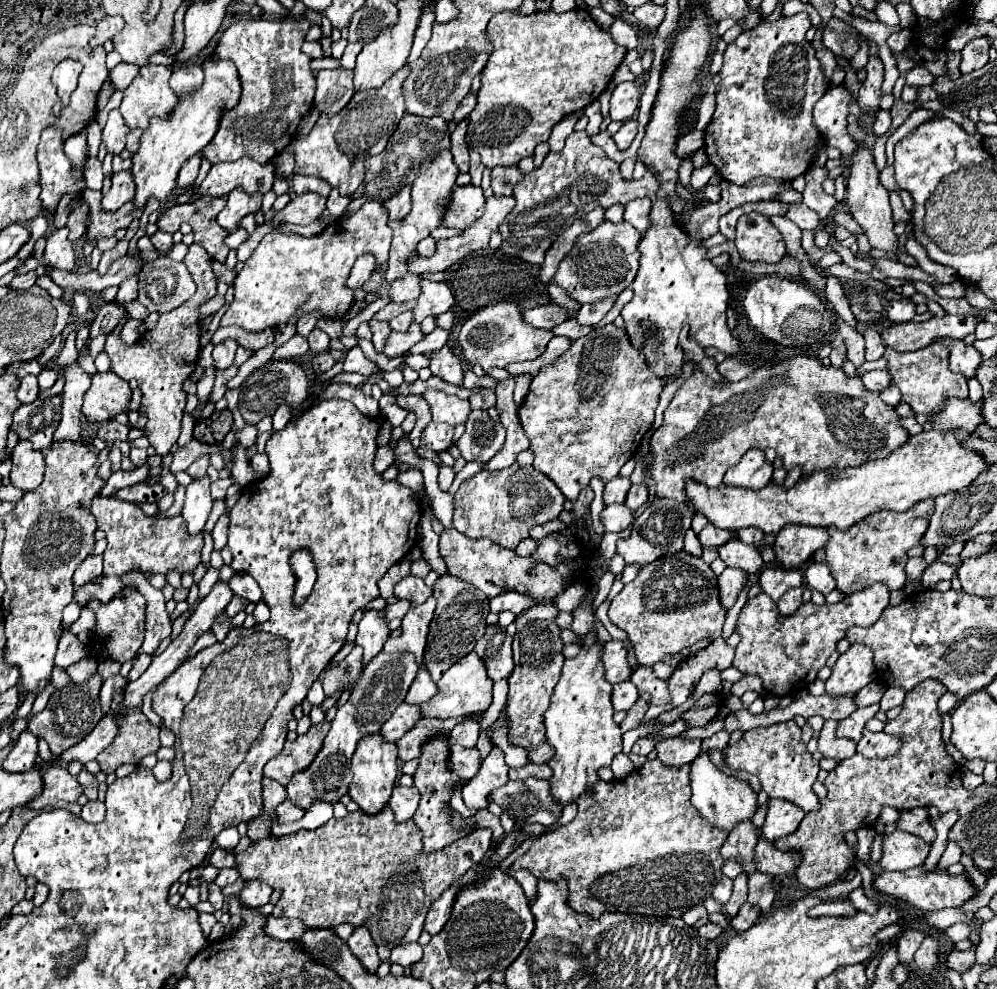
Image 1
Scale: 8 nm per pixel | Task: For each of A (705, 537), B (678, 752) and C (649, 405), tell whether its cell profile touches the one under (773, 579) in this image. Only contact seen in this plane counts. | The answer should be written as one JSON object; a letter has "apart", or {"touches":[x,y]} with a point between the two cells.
{"A":"apart","B":"apart","C":"apart"}

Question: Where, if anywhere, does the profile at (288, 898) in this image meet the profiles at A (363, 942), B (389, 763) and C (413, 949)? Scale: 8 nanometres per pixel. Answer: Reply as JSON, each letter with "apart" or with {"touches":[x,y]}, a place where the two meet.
{"A":{"touches":[369,933]},"B":{"touches":[372,814]},"C":{"touches":[403,944]}}

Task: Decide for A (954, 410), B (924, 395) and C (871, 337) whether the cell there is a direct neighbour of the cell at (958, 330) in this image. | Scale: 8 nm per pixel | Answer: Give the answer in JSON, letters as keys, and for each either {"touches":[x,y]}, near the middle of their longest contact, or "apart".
{"A":"apart","B":{"touches":[913,350]},"C":{"touches":[881,337]}}

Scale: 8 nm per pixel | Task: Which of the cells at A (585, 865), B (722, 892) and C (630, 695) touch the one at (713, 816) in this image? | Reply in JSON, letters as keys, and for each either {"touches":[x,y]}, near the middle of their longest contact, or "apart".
{"A":{"touches":[697,808]},"B":"apart","C":"apart"}

